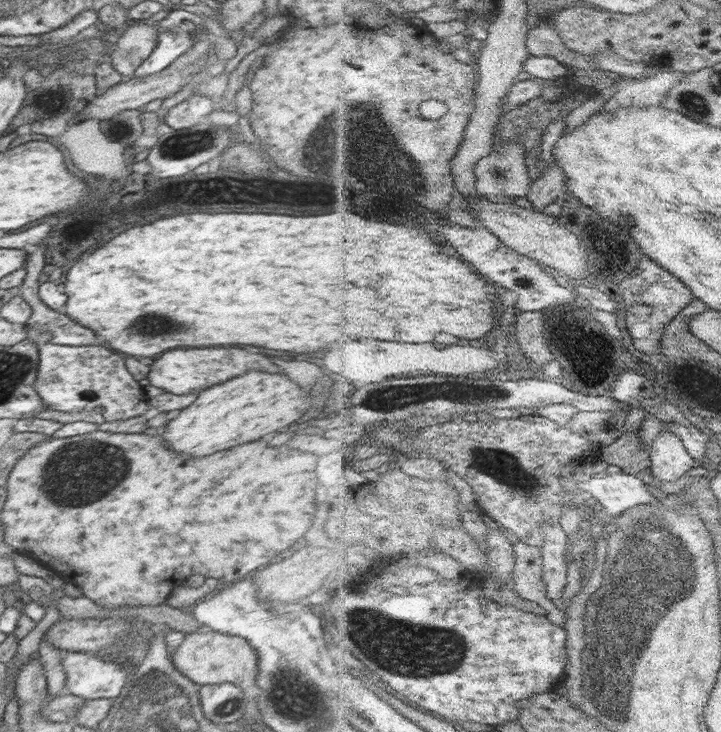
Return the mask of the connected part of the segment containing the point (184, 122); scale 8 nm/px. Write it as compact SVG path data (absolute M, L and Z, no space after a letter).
M192 95L174 106L164 117L163 122L174 130L192 128L206 120L213 111L215 111L214 102L208 96Z

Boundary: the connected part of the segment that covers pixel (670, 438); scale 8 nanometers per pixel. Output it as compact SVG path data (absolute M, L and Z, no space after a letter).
M673 431L656 437L651 452L649 472L662 482L676 482L686 473L698 472L697 462L688 452L683 438Z

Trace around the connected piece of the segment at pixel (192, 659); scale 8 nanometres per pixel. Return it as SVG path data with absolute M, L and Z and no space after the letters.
M209 629L208 634L210 634L210 654L202 654L202 638L204 638L202 634L188 634L176 648L174 654L170 654L175 668L198 687L204 684L231 682L246 691L248 687L256 684L259 673L257 668L259 656L248 642L237 634L222 634L212 629Z

